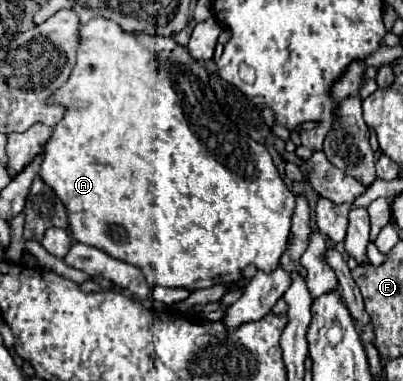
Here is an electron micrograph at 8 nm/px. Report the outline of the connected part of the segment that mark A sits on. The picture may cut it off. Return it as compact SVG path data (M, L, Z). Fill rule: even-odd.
M95 17L87 25L79 27L77 63L67 83L59 87L51 99L65 109L65 115L53 127L53 133L43 147L43 163L39 167L39 177L57 193L57 197L67 207L69 229L75 241L97 247L125 263L137 265L145 273L149 285L185 287L191 291L225 281L229 285L235 285L235 281L241 277L241 269L247 265L255 265L261 271L273 271L279 265L279 257L283 255L291 233L295 195L285 187L269 151L253 139L239 139L237 127L223 123L225 115L221 113L221 107L209 85L209 73L197 59L193 59L187 47L179 45L173 37L127 33L115 21Z

